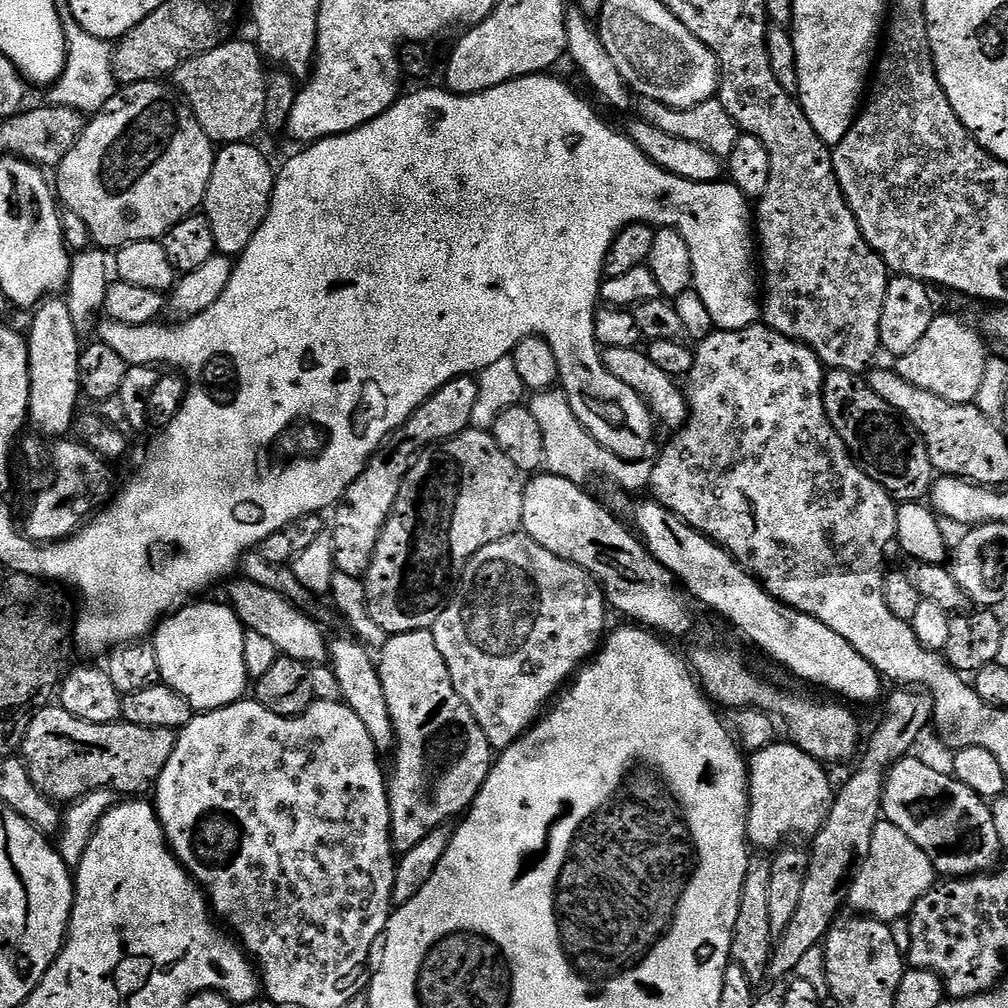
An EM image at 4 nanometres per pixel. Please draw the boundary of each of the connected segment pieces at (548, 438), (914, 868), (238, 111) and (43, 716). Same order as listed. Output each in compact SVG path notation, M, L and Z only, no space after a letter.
M562 390L537 392L531 397L530 407L534 418L538 418L538 426L544 431L544 468L547 475L566 478L581 486L595 476L608 475L612 484L617 484L625 493L645 491L652 477L653 461L648 458L623 460L621 456L613 456L588 433L586 426L578 422L574 410L568 401L568 395Z
M881 822L870 838L870 854L861 866L848 891L847 907L856 914L867 914L871 919L893 922L911 917L912 908L937 883L938 875L930 858L898 827Z
M222 42L214 50L190 58L174 73L174 88L198 118L213 145L242 144L262 132L266 118L266 61L255 43Z
M49 706L36 709L34 718L26 730L22 759L28 767L34 786L38 786L38 790L42 790L42 794L46 794L54 802L81 800L86 794L103 788L109 788L117 794L148 794L155 789L156 780L162 774L162 770L166 770L166 762L170 762L170 754L174 754L176 738L177 733L171 728L151 728L127 722L82 722L82 718L74 718L74 714L70 714L64 708Z

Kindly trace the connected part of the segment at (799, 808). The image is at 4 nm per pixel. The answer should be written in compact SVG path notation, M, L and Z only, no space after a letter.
M777 742L760 752L751 753L747 766L749 845L756 850L768 850L764 848L776 850L787 841L784 839L793 833L807 838L814 837L826 823L834 797L834 786L832 788L827 774L824 773L825 765L791 742Z

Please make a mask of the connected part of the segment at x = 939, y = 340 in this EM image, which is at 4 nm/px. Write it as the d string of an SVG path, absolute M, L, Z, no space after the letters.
M937 314L930 322L930 330L926 330L926 335L914 345L914 350L895 361L894 371L906 382L930 394L938 394L938 398L946 398L946 402L973 403L982 387L982 374L986 374L990 355L990 349L984 345L985 337L977 332L956 316Z

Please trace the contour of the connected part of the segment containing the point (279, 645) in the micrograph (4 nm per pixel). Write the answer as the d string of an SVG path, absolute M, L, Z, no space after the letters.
M247 578L233 579L228 586L227 599L247 631L262 634L262 638L274 642L279 655L289 656L309 666L329 663L329 637L324 637L323 630L319 628L321 625L315 619L312 621L305 609L296 607L282 594L274 590L266 590L266 586L258 586Z

